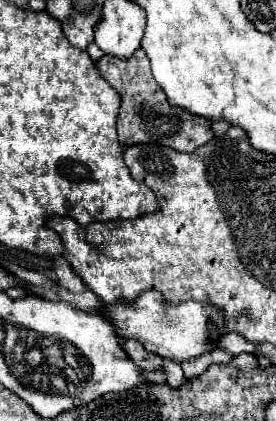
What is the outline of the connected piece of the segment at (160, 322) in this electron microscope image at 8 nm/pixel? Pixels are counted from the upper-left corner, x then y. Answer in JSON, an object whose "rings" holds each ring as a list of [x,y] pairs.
{"rings":[[[145,291],[133,305],[115,303],[111,307],[105,307],[103,315],[113,323],[115,333],[119,337],[137,339],[151,353],[157,353],[165,359],[177,359],[177,361],[193,359],[205,351],[211,351],[211,335],[207,333],[207,319],[213,319],[217,325],[221,325],[221,317],[223,317],[219,309],[195,301],[169,307],[163,303],[161,293],[157,291]]]}

